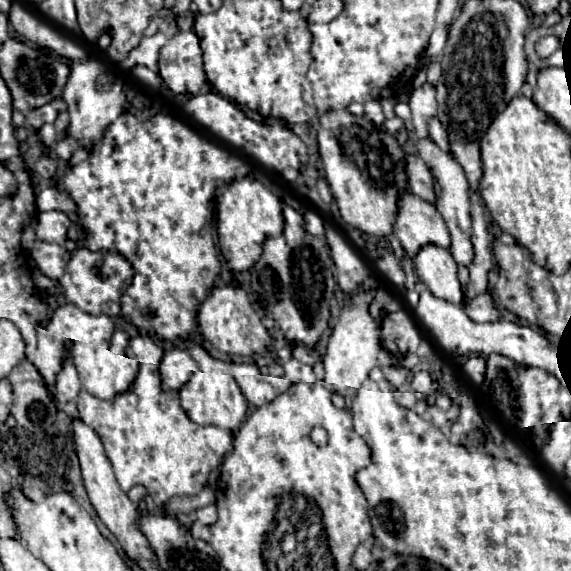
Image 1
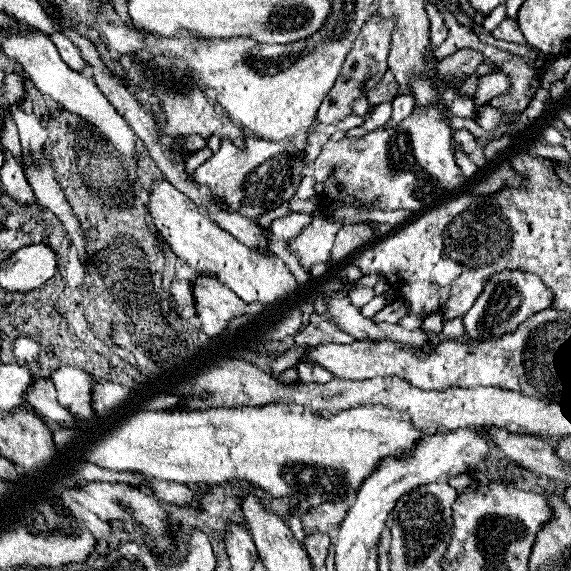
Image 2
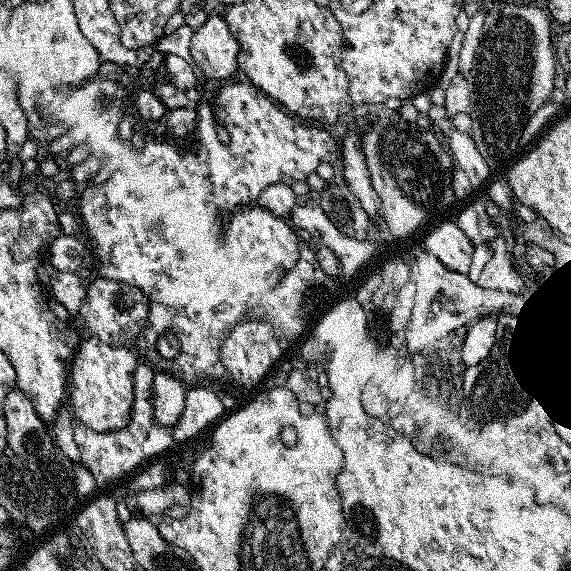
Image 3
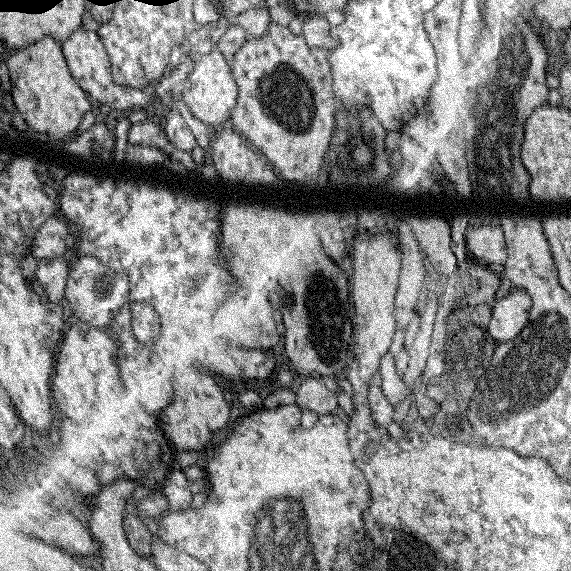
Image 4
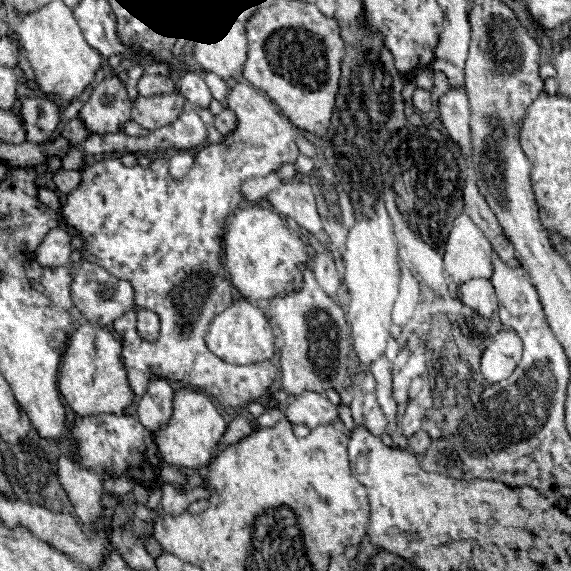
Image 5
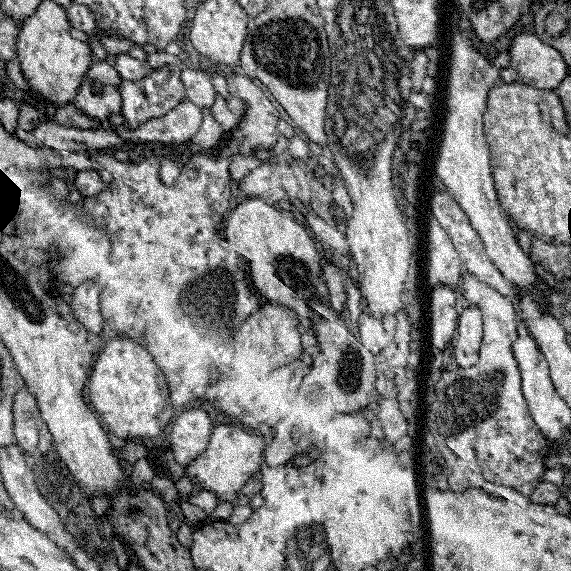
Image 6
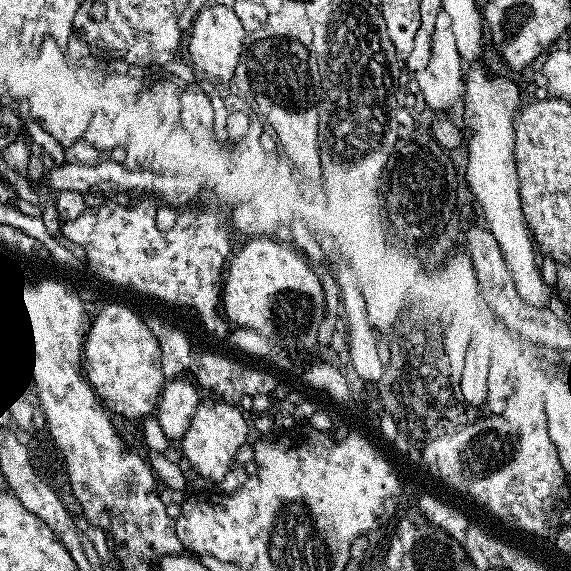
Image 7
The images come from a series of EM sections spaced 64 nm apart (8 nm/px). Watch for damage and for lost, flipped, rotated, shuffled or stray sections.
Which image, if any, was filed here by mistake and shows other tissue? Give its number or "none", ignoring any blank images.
2

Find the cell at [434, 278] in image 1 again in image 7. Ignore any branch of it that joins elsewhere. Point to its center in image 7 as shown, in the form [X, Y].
[475, 380]

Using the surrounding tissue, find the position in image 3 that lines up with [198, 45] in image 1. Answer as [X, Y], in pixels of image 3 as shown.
[226, 32]

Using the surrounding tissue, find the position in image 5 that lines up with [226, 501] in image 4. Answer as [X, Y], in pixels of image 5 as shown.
[221, 509]

